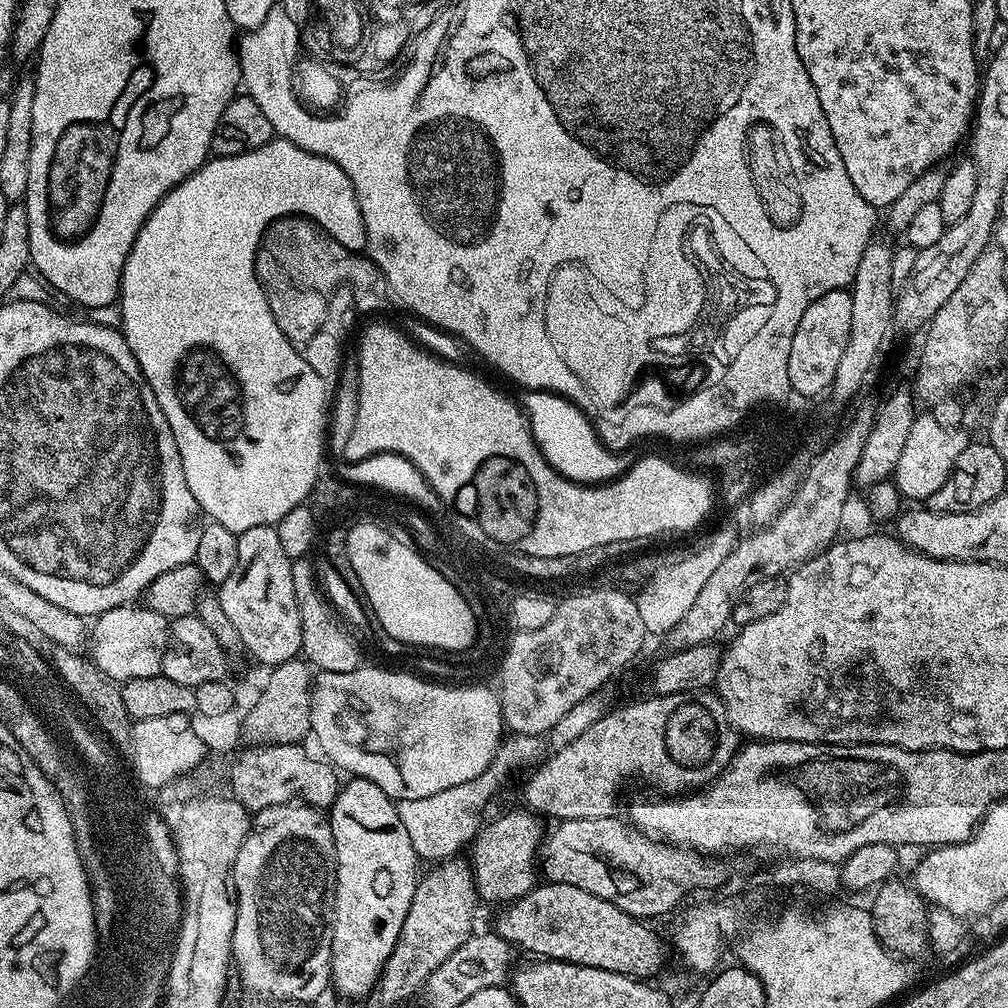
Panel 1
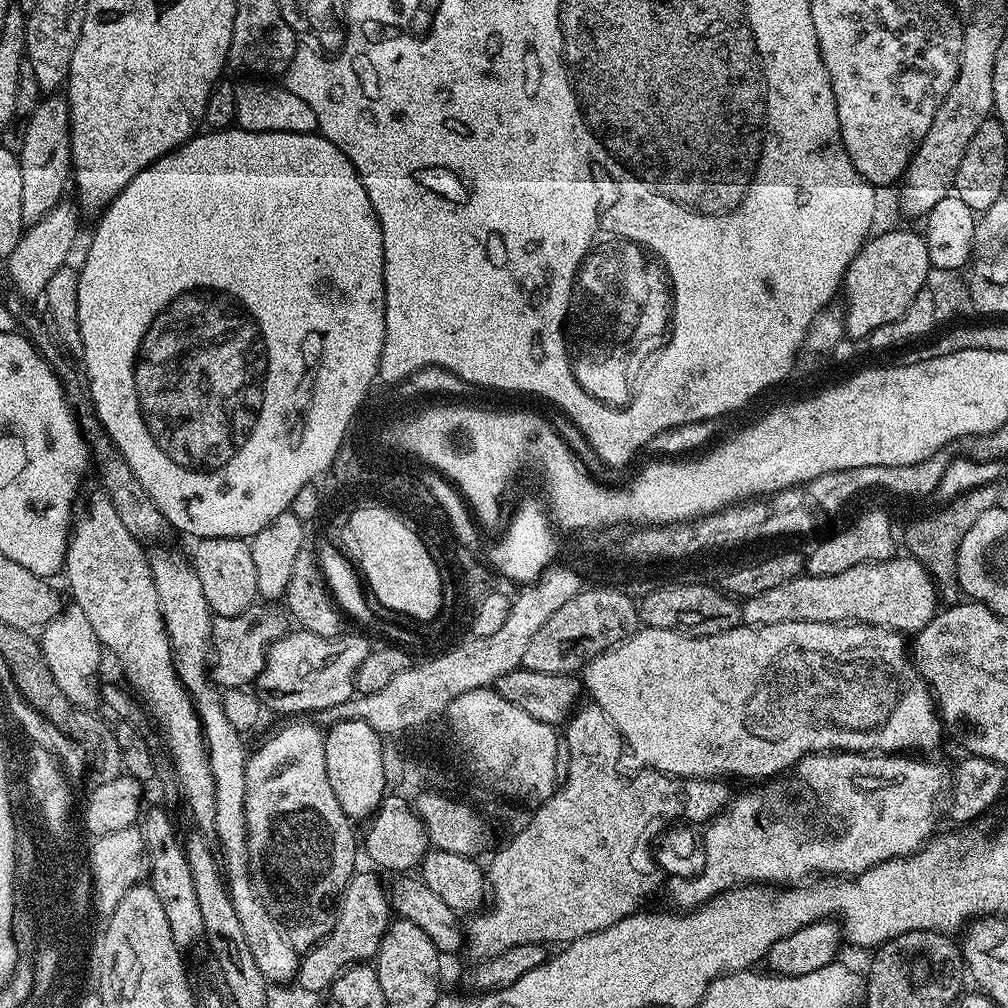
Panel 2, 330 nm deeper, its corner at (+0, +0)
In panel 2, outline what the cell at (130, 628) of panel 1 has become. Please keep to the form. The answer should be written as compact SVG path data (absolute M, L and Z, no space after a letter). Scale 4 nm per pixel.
M257 602L251 608L247 608L242 614L234 618L216 616L212 621L212 651L214 659L210 664L210 675L221 689L243 688L255 685L260 679L260 672L264 668L264 663L268 660L268 647L281 636L285 635L284 620L286 612L283 607L272 602Z

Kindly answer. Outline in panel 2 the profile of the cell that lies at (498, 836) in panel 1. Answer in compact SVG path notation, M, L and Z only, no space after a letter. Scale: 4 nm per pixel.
M360 870L352 875L348 885L340 893L340 906L336 914L336 923L332 925L330 931L325 935L329 936L321 944L314 945L308 953L306 951L303 953L298 977L298 987L302 990L310 990L321 994L327 993L332 983L344 973L345 968L351 968L357 962L371 961L375 957L376 951L380 949L384 931L387 930L390 923L390 896L385 885L384 888L380 885L379 878L375 876L377 873L372 872Z

